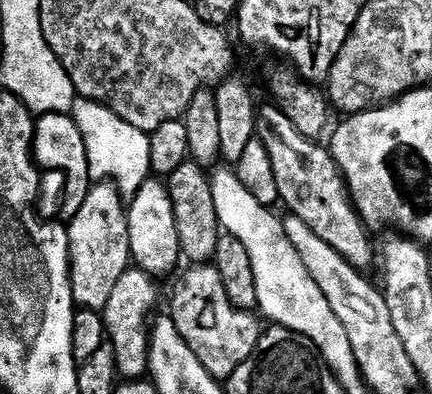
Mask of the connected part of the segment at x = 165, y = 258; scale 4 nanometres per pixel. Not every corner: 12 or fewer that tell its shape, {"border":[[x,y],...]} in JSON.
{"border":[[149,176],[127,203],[132,262],[153,276],[182,255],[167,185]]}

